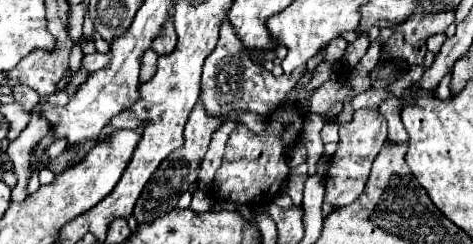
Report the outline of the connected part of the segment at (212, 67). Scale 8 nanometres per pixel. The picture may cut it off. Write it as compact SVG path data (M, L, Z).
M229 21L221 25L221 37L217 41L215 51L205 59L203 65L203 81L201 81L201 101L209 115L227 115L229 111L253 111L267 117L275 111L289 95L289 91L299 83L301 77L307 72L306 67L294 70L290 75L273 77L271 71L259 67L247 59L243 43L237 39Z

